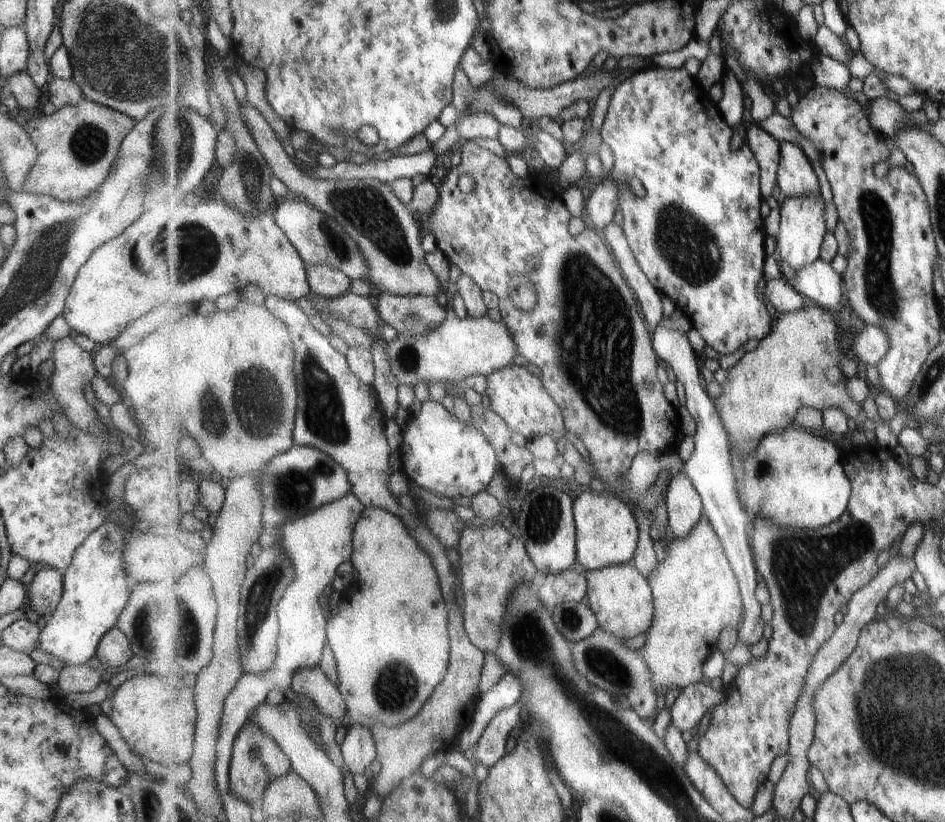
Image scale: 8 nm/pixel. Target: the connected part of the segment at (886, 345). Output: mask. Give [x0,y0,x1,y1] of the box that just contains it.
[851,325,890,366]

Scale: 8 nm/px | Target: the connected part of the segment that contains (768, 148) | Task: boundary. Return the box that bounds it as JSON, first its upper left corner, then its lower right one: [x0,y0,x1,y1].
[744,126,781,199]

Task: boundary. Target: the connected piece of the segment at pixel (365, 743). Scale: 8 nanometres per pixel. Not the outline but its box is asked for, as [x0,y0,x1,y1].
[340,725,378,774]

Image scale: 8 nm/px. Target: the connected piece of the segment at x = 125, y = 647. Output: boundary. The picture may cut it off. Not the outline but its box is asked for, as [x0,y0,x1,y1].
[94,626,132,671]

